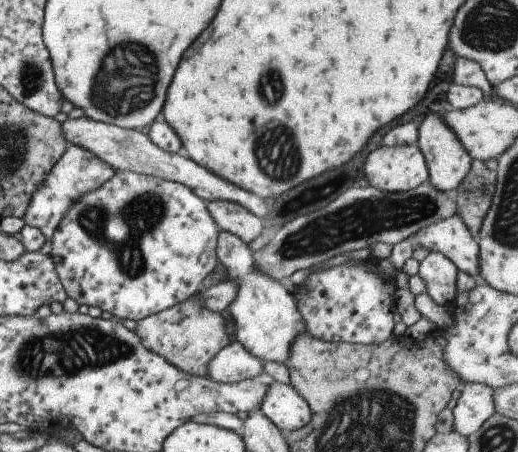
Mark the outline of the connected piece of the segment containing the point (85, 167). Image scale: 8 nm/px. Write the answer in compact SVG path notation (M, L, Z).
M68 144L64 154L58 159L58 162L52 166L52 170L48 174L44 174L42 184L36 188L36 192L30 196L28 208L22 216L22 221L25 225L32 228L38 228L44 236L44 244L40 248L40 254L44 256L50 254L50 240L52 240L52 233L56 230L58 222L62 220L62 216L66 214L66 210L82 196L92 192L94 188L98 188L100 184L104 184L106 180L112 178L114 170L110 164L102 162L96 158L95 154L90 154L84 148Z

